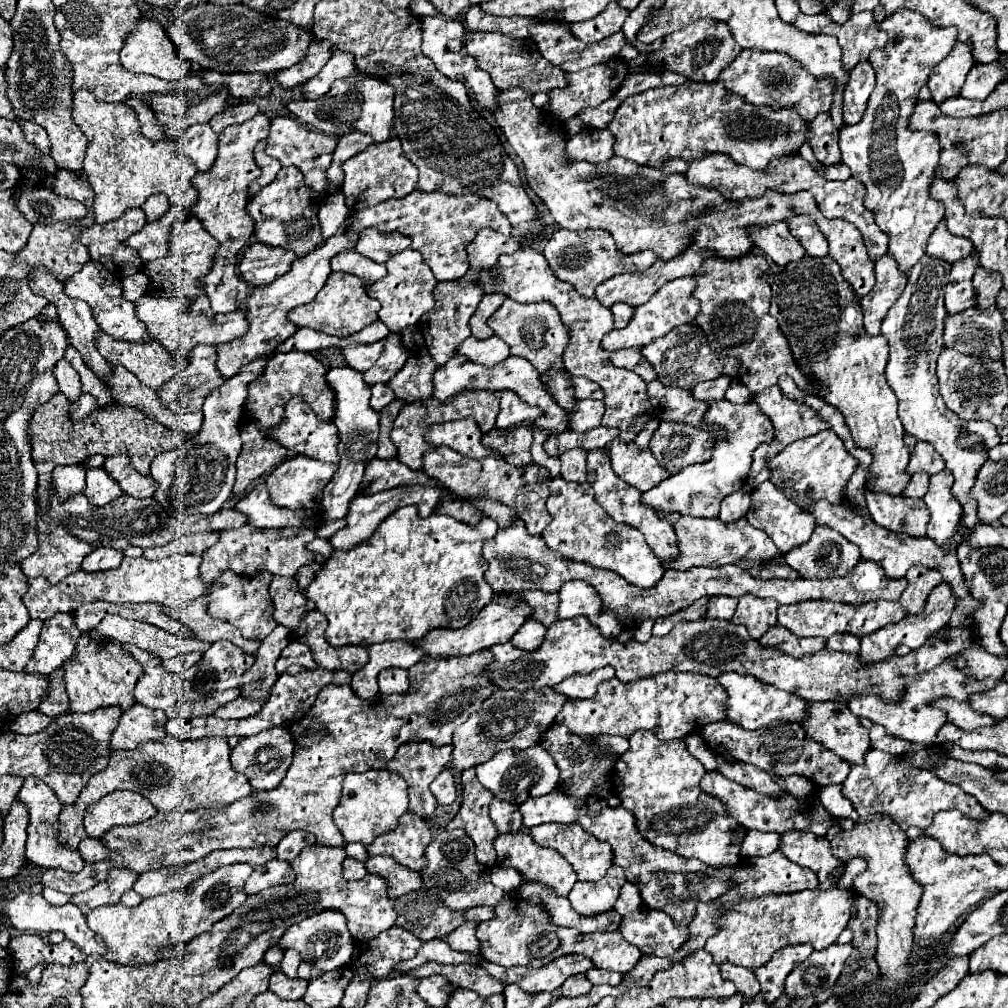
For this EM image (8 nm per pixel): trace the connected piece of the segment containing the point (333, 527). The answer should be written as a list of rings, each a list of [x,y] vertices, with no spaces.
[[[338,519],[338,521],[322,521],[322,525],[318,527],[318,537],[326,537],[326,539],[330,539],[338,529],[342,529],[346,525],[346,521],[344,519]]]

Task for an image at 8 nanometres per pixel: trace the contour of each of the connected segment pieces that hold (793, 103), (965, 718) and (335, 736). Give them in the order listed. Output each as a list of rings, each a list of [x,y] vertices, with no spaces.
[[[746,49],[718,75],[716,81],[722,81],[730,93],[742,97],[746,103],[770,105],[774,109],[794,107],[806,121],[812,121],[818,113],[828,111],[832,105],[834,81],[828,77],[824,79],[812,77],[798,65],[798,61],[792,61],[788,55],[782,53]]]
[[[940,699],[940,701],[936,701],[936,705],[948,713],[948,723],[954,723],[956,727],[962,727],[962,729],[976,729],[980,725],[994,725],[996,723],[994,717],[976,713],[968,701],[958,703],[952,699]]]
[[[488,649],[478,651],[474,655],[466,655],[466,657],[450,657],[450,659],[432,659],[432,657],[422,657],[422,661],[418,661],[418,665],[410,667],[410,691],[404,695],[376,695],[370,701],[362,701],[360,697],[354,695],[350,685],[326,685],[312,709],[308,711],[308,715],[298,723],[292,725],[290,731],[294,735],[302,733],[304,727],[308,727],[314,719],[322,721],[326,727],[326,735],[312,735],[310,741],[298,743],[294,749],[308,749],[302,751],[294,757],[292,765],[290,765],[290,773],[286,773],[286,781],[282,781],[282,785],[278,785],[278,789],[270,789],[270,791],[254,791],[250,797],[244,797],[224,809],[206,809],[206,811],[186,811],[186,809],[176,809],[170,813],[158,813],[156,817],[138,823],[138,825],[128,825],[128,827],[114,827],[110,829],[102,841],[114,851],[112,857],[108,861],[100,861],[100,863],[86,863],[84,869],[80,873],[68,873],[62,869],[46,869],[42,873],[42,885],[74,895],[74,893],[82,893],[90,887],[94,887],[100,881],[106,881],[106,875],[110,875],[112,867],[128,867],[134,869],[138,875],[146,873],[146,871],[154,871],[154,869],[162,869],[162,867],[170,867],[170,865],[186,865],[186,863],[194,863],[202,857],[206,857],[208,853],[216,851],[216,849],[248,849],[248,847],[262,847],[262,845],[270,845],[276,847],[278,841],[294,829],[304,829],[316,835],[316,843],[320,845],[330,845],[330,847],[342,847],[344,839],[338,833],[338,827],[332,821],[332,811],[338,805],[340,799],[340,789],[342,789],[342,781],[344,775],[350,771],[368,771],[368,769],[382,769],[396,753],[396,749],[404,743],[404,741],[430,741],[434,745],[448,745],[452,741],[452,733],[458,725],[462,725],[470,713],[478,711],[482,701],[486,697],[492,695],[494,685],[486,679],[486,665],[492,661],[492,653]]]

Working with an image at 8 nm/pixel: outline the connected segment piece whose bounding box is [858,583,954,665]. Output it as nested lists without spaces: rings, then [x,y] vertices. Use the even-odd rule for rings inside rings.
[[[940,583],[938,587],[932,589],[932,593],[930,593],[930,597],[926,601],[926,607],[924,607],[924,611],[920,615],[906,615],[902,621],[898,621],[894,625],[886,625],[886,627],[878,629],[878,633],[870,633],[870,637],[860,637],[858,659],[864,665],[872,665],[872,663],[878,663],[878,661],[886,661],[886,657],[892,657],[896,647],[900,647],[900,645],[906,645],[910,649],[918,649],[934,633],[938,633],[940,629],[944,629],[948,625],[952,609],[954,609],[954,593],[952,593],[948,583]]]

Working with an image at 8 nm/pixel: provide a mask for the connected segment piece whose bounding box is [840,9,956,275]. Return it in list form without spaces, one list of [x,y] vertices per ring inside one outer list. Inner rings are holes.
[[[898,9],[890,17],[886,17],[880,23],[880,29],[888,33],[888,43],[884,49],[874,49],[868,57],[876,71],[876,87],[868,99],[868,109],[860,123],[856,125],[844,125],[840,129],[840,151],[842,161],[852,169],[852,177],[864,183],[866,187],[866,199],[864,205],[874,213],[874,219],[878,227],[888,233],[888,255],[894,257],[900,273],[908,275],[910,269],[920,261],[920,257],[926,253],[928,237],[934,233],[938,221],[944,217],[944,207],[928,197],[928,185],[934,181],[934,171],[938,167],[938,139],[932,133],[914,133],[910,131],[908,117],[914,111],[914,103],[918,99],[918,91],[922,85],[928,83],[930,71],[948,57],[950,49],[956,43],[956,29],[954,27],[934,27],[926,17],[914,11]]]

